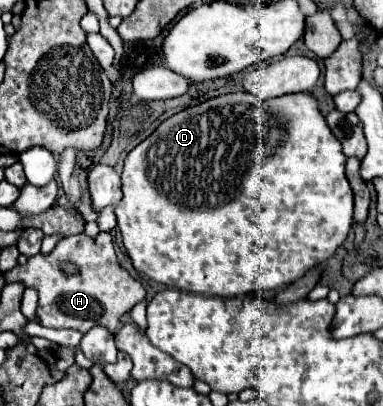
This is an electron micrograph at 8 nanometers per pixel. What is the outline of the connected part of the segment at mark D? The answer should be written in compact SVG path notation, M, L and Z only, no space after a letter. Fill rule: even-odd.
M238 91L238 93L226 93L208 99L200 105L188 107L168 117L164 123L158 125L158 129L150 137L146 137L140 145L136 145L126 155L124 169L122 169L124 195L116 205L118 227L122 231L126 253L130 255L134 269L142 271L144 275L148 275L150 279L162 285L178 287L179 290L188 293L202 293L212 297L236 297L244 293L276 291L278 287L286 287L296 279L304 277L306 271L314 269L316 265L328 261L336 253L336 249L346 241L354 215L354 193L346 179L344 167L346 167L346 155L342 153L342 145L338 143L338 139L334 139L318 107L318 99L312 93L290 93L290 95L262 101L256 95L250 95L248 91Z

